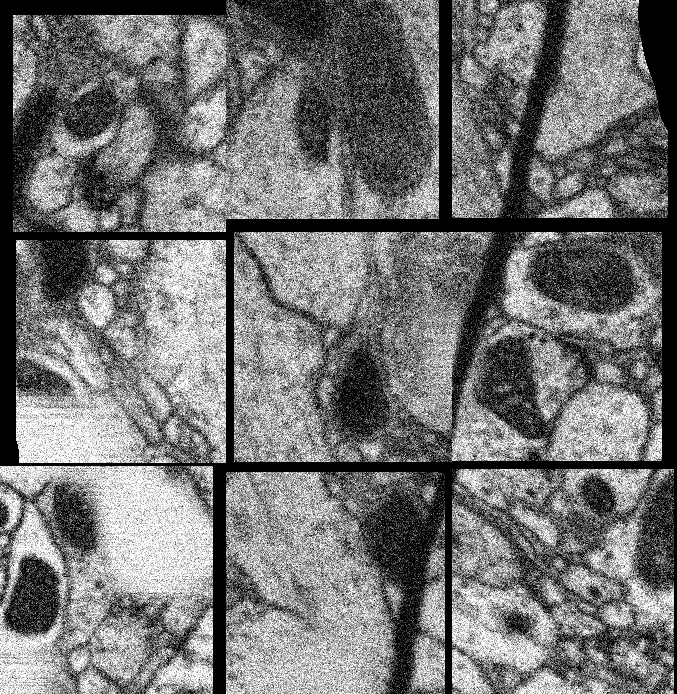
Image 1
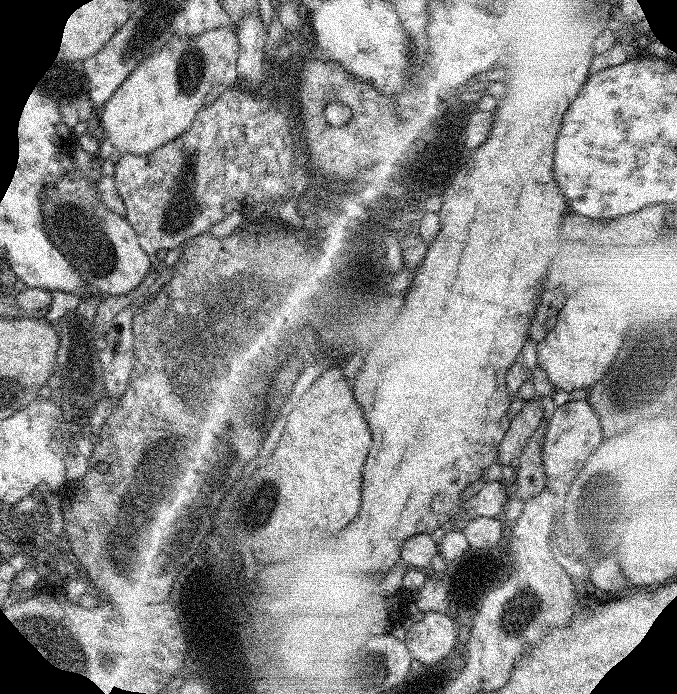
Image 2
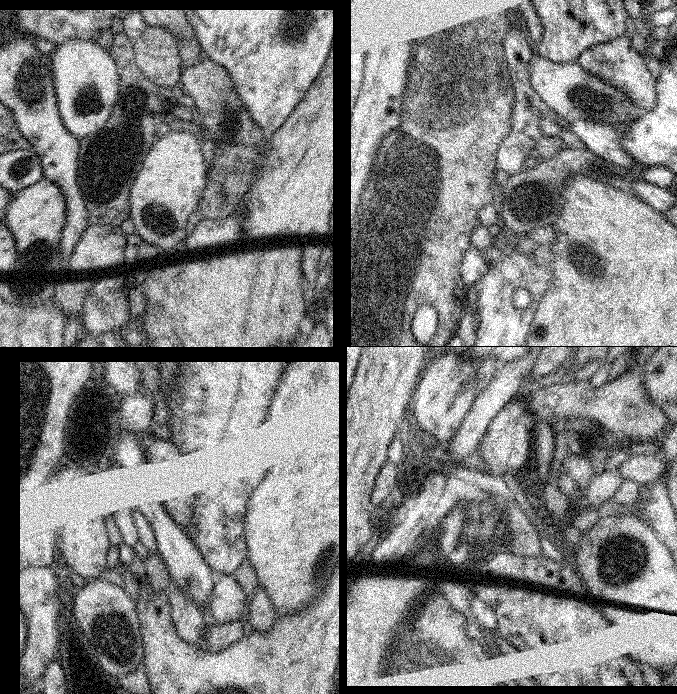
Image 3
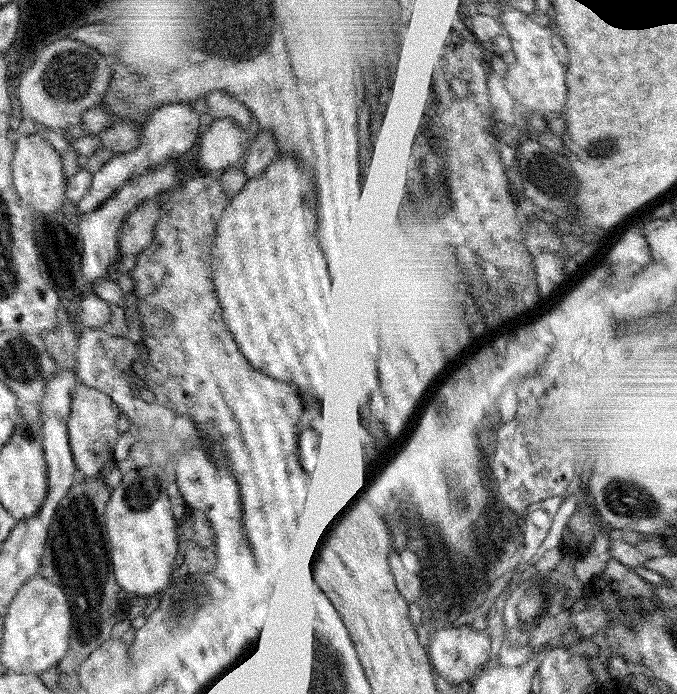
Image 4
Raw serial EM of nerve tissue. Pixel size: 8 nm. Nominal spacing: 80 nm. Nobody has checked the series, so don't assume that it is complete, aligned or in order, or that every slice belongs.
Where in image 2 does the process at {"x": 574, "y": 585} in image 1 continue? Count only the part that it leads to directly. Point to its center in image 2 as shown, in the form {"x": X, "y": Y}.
{"x": 237, "y": 1}

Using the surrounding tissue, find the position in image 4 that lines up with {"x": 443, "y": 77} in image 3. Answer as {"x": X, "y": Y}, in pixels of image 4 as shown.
{"x": 459, "y": 311}

